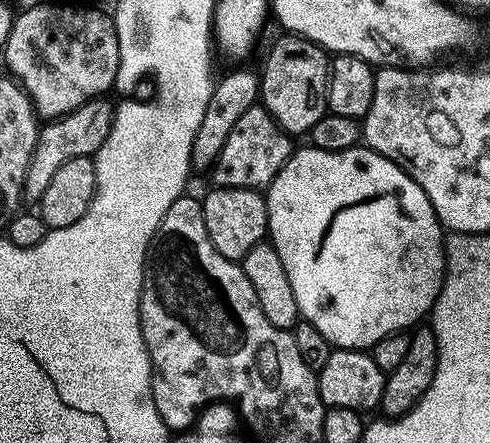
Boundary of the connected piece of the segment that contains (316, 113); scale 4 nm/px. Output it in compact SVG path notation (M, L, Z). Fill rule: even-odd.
M280 35L272 45L272 50L268 53L268 62L262 68L260 78L260 101L264 109L270 111L270 115L288 133L289 137L299 139L300 136L311 134L315 125L327 117L328 112L328 84L332 74L332 61L327 49L320 45L315 45L313 41L308 41L304 37L295 35Z

